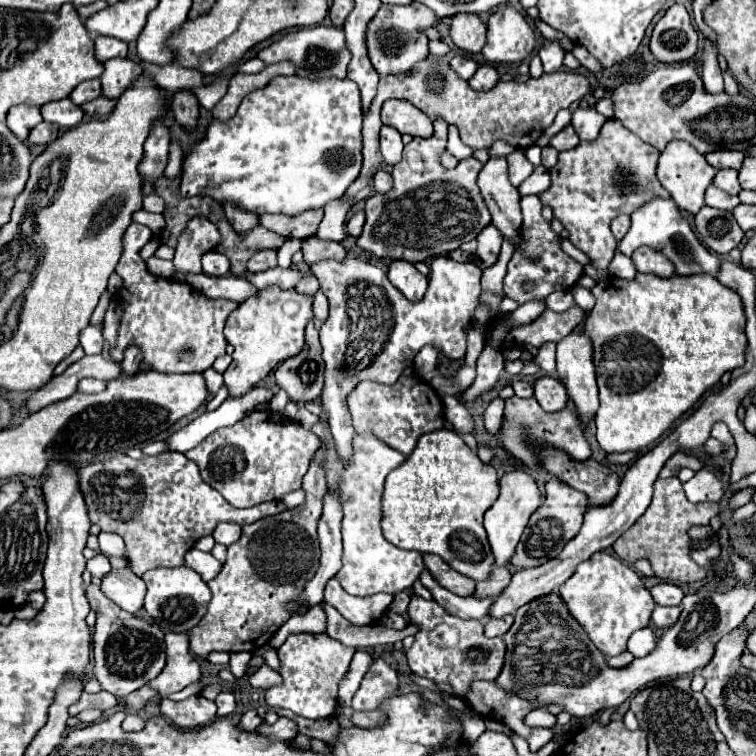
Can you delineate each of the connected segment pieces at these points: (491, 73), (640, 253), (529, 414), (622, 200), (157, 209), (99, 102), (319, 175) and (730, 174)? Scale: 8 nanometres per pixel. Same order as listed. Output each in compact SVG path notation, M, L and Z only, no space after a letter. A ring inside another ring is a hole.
M482 65L478 67L478 71L468 79L468 85L476 91L488 91L490 87L494 87L498 83L498 73L494 67L490 65Z
M640 247L638 251L634 251L632 261L634 261L638 273L650 273L656 277L672 277L674 275L672 263L662 253L658 253L650 247Z
M510 397L506 399L506 409L502 417L502 427L494 435L494 439L508 451L512 453L518 461L522 461L526 467L534 471L544 471L542 461L540 461L540 451L544 447L552 447L558 451L568 453L576 461L586 461L590 457L590 445L584 439L582 427L578 425L576 411L572 409L562 409L558 413L548 413L544 411L534 397L530 399L520 399L520 397Z
M606 119L594 141L580 141L574 149L562 151L558 163L550 169L552 185L538 197L570 233L570 243L594 261L600 279L608 277L608 263L616 249L610 221L622 213L634 213L650 199L670 197L656 177L658 155L660 153L652 145L630 133L618 119Z
M152 193L144 199L144 209L152 211L152 213L162 213L164 211L164 201L156 193Z
M98 97L94 101L88 101L82 105L82 111L88 115L88 117L108 117L114 109L116 101L114 99L108 99L108 97Z
M274 77L266 87L256 89L252 93L248 93L236 115L228 121L218 121L212 119L208 123L206 135L202 141L198 141L184 157L182 161L182 175L180 175L180 191L186 197L194 197L194 195L208 195L218 203L234 203L238 205L238 209L244 211L252 211L258 217L264 213L282 213L282 215L298 215L302 211L310 211L310 209L322 209L328 201L340 199L344 195L344 191L350 187L350 183L358 177L360 167L362 167L362 107L360 107L360 91L358 85L354 81L346 79L304 79L304 77Z
M720 169L714 177L714 185L722 191L726 191L728 195L738 195L740 191L740 183L738 183L738 171L734 169Z

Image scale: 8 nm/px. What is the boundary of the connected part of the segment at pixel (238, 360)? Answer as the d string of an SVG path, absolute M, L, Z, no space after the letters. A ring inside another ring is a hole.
M268 287L256 297L246 299L234 309L224 327L228 343L234 347L232 363L224 371L224 387L230 397L246 395L256 383L260 383L278 363L300 353L304 345L304 327L312 319L312 297L298 295L294 289L280 291Z

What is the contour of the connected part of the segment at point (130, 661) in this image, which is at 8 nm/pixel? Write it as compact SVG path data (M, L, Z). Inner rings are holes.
M98 585L86 587L86 597L90 603L90 609L96 613L96 625L94 625L94 675L100 681L102 689L116 695L126 697L132 691L146 685L150 679L154 679L164 663L164 631L152 623L146 623L144 619L122 611L116 603L112 603Z

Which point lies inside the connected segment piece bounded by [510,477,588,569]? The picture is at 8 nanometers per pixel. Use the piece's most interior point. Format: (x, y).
(557, 520)

